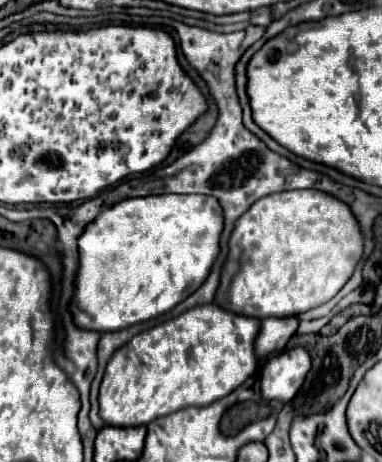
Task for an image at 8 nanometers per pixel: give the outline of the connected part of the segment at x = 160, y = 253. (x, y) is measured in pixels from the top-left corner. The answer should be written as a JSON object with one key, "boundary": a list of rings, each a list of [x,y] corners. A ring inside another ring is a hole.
{"boundary":[[[146,195],[124,199],[102,211],[78,239],[80,271],[70,307],[76,325],[106,333],[148,321],[174,309],[206,281],[220,253],[222,229],[222,207],[218,205],[218,199],[210,195]]]}

